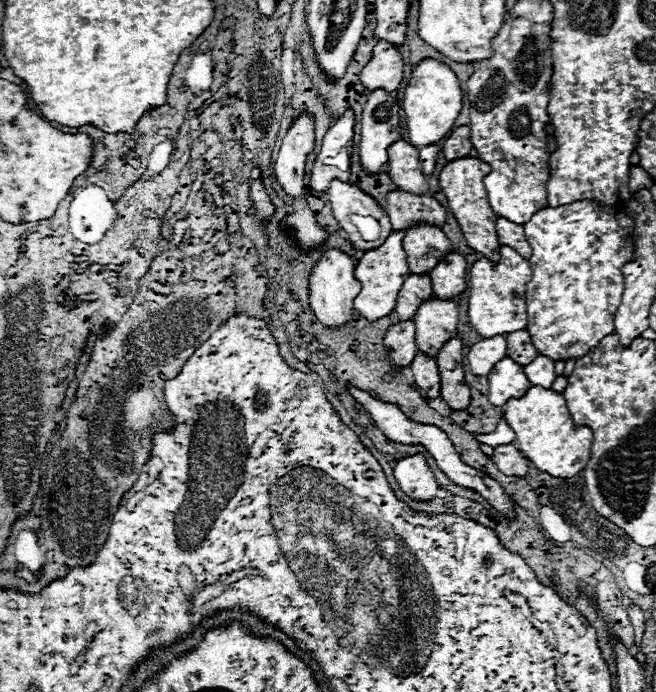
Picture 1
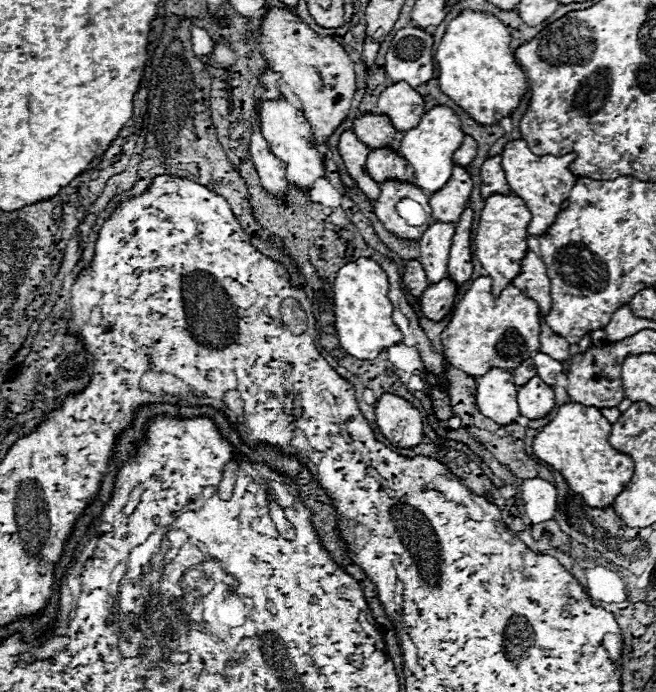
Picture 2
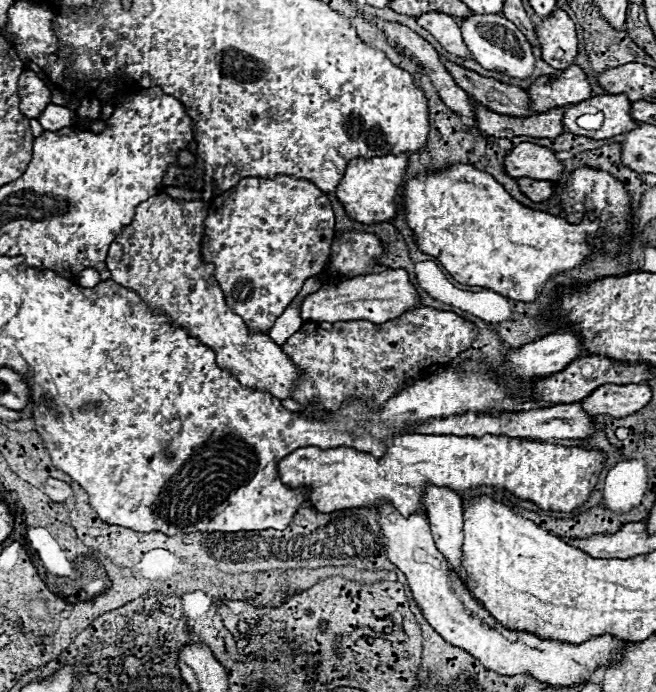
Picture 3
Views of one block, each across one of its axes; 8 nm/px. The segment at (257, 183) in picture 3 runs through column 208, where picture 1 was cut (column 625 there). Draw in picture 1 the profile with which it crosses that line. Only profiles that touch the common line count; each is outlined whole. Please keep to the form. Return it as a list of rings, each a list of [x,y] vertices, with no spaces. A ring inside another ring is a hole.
[[[580,200],[580,202],[572,202],[572,204],[564,204],[564,206],[558,206],[558,208],[542,208],[540,212],[536,212],[536,216],[532,216],[532,220],[528,220],[524,224],[524,234],[528,236],[528,242],[532,246],[532,256],[530,256],[530,268],[532,268],[532,280],[526,284],[526,316],[528,316],[528,324],[526,324],[526,330],[530,332],[532,336],[532,344],[536,348],[536,352],[540,356],[548,356],[550,360],[578,360],[582,358],[588,348],[594,348],[604,336],[612,334],[614,332],[614,314],[616,314],[616,308],[620,304],[620,296],[622,296],[622,288],[624,288],[624,276],[622,276],[622,266],[624,262],[630,262],[634,260],[634,236],[632,236],[632,228],[630,228],[630,216],[626,216],[622,212],[620,206],[600,206],[598,202],[594,200]]]

